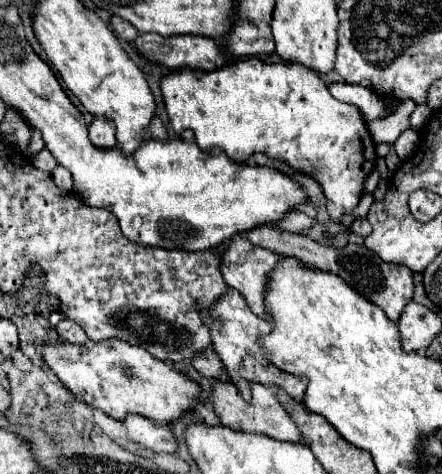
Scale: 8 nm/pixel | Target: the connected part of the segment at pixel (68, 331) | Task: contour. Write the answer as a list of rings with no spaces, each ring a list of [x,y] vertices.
[[[66,318],[56,326],[56,330],[58,330],[62,342],[70,342],[70,344],[86,344],[88,342],[88,336],[82,332],[82,328]]]

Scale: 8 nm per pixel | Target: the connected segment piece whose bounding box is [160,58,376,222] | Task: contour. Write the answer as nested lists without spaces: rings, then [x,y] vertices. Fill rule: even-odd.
[[[248,58],[236,60],[212,72],[194,70],[188,66],[176,68],[160,80],[160,88],[176,134],[184,128],[192,128],[196,144],[204,150],[222,148],[228,158],[236,162],[246,162],[250,154],[264,152],[314,176],[324,188],[328,198],[328,214],[334,222],[340,222],[342,214],[358,204],[362,196],[362,180],[374,166],[374,142],[358,108],[338,102],[316,72],[298,64],[264,64],[256,58]]]

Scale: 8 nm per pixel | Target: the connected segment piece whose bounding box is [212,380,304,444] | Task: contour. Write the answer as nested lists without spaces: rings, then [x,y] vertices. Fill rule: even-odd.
[[[216,382],[214,392],[212,392],[212,404],[214,404],[214,412],[220,416],[222,424],[238,430],[238,432],[254,432],[254,434],[266,434],[274,440],[282,440],[282,442],[294,442],[294,444],[304,444],[304,436],[300,434],[298,426],[294,424],[294,420],[290,418],[290,414],[284,410],[284,406],[278,402],[276,394],[272,392],[272,388],[268,386],[260,386],[260,384],[252,384],[252,402],[246,402],[240,392],[236,390],[236,386],[232,384],[224,384],[224,382]]]

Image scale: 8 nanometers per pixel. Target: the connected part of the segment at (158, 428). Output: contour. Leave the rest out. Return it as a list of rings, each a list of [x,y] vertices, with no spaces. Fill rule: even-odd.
[[[128,416],[122,420],[130,440],[134,440],[138,446],[150,450],[150,452],[168,452],[174,454],[178,448],[178,440],[172,434],[172,430],[166,424],[142,418],[142,416]]]

